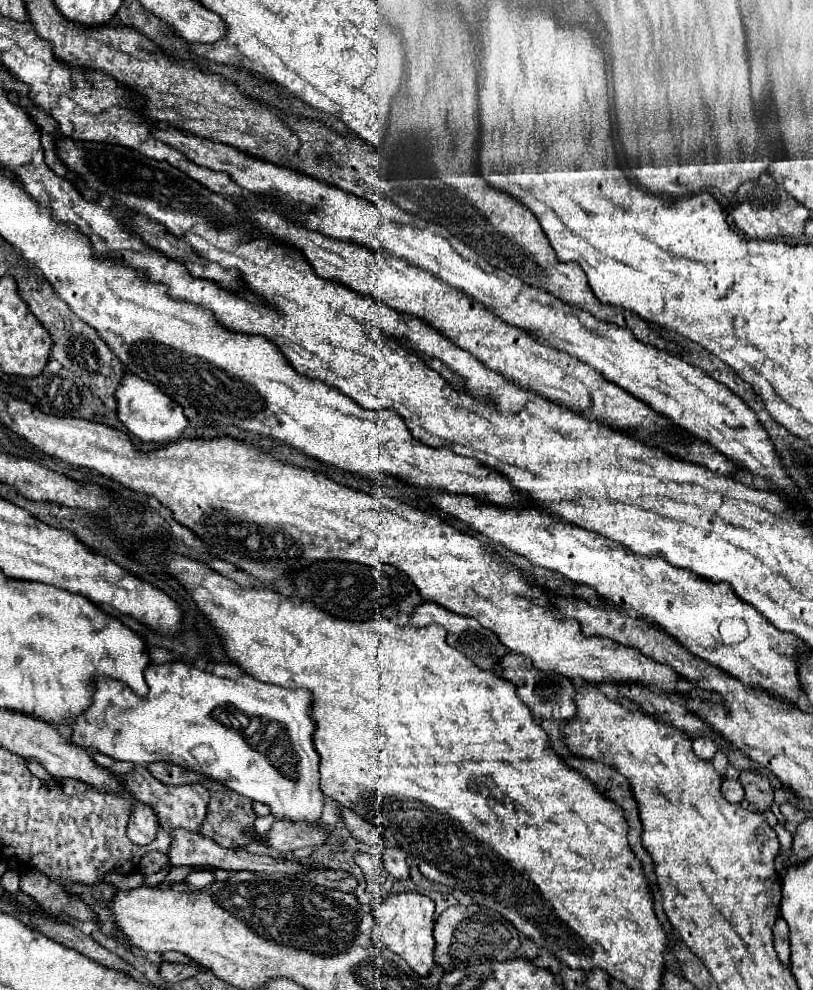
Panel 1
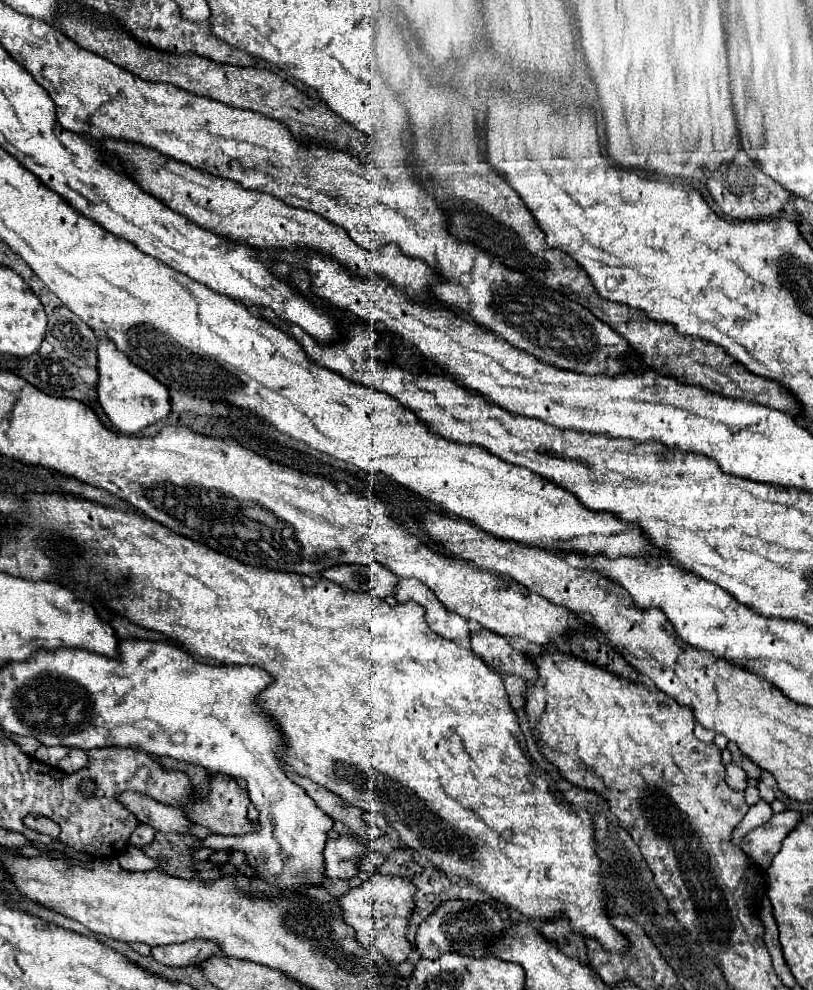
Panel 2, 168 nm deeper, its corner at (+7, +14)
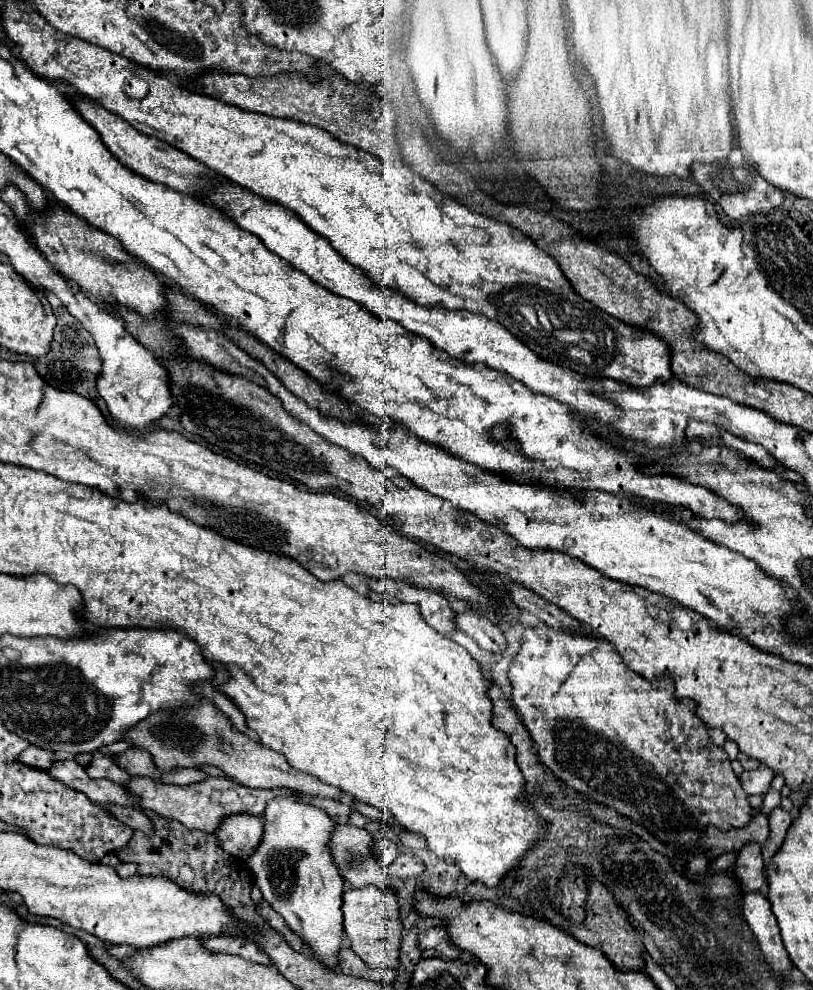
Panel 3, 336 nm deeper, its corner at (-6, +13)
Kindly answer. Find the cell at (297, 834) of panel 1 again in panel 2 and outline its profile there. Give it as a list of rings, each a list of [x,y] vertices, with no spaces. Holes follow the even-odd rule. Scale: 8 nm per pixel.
[[[215,774],[211,778],[211,794],[209,794],[209,798],[207,800],[197,800],[195,804],[187,804],[185,812],[187,812],[187,816],[195,824],[205,826],[205,828],[213,830],[215,834],[223,834],[223,836],[225,834],[235,834],[235,836],[241,836],[241,834],[257,830],[257,822],[251,822],[247,818],[247,806],[249,806],[247,790],[241,790],[231,776]]]

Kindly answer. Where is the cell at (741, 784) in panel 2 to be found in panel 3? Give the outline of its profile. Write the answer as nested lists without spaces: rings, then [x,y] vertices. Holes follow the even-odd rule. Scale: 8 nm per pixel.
[[[760,765],[754,771],[744,771],[740,775],[740,783],[748,795],[764,795],[770,789],[772,779],[774,779],[774,771],[766,765]]]

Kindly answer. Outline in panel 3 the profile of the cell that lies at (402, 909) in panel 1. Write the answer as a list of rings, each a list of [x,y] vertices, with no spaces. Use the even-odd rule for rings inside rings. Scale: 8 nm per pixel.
[[[368,885],[362,889],[348,889],[342,895],[342,913],[344,913],[344,931],[350,939],[350,949],[374,969],[394,969],[398,967],[400,951],[400,933],[402,921],[398,917],[400,905],[398,897],[390,889]]]

